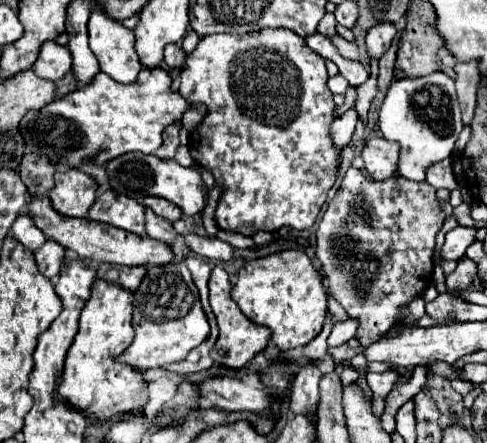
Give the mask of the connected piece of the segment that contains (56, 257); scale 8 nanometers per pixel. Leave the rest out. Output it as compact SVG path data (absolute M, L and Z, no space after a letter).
M46 240L44 246L38 248L36 252L36 264L40 272L48 276L52 282L58 278L64 258L66 258L66 248L62 248L62 244L58 244L56 240Z

